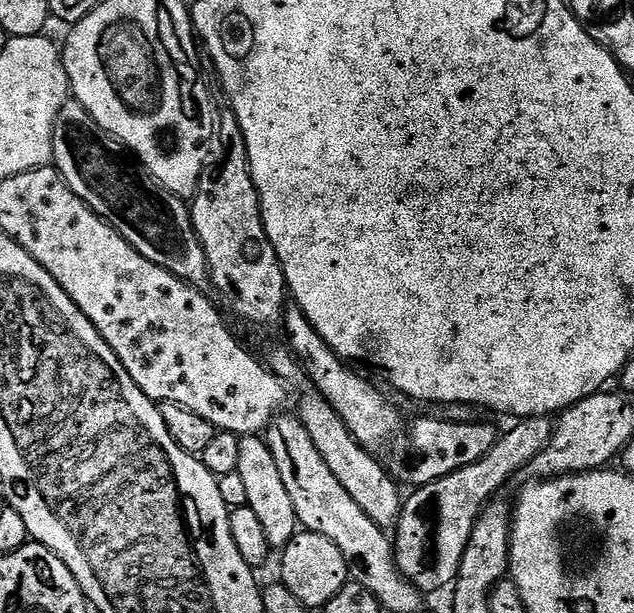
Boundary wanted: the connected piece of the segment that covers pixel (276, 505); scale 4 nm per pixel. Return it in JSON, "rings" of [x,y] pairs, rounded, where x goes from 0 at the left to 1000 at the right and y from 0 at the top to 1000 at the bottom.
{"rings":[[[415,711],[379,713],[375,762],[371,772],[382,775],[382,790],[388,794],[390,824],[394,834],[401,834],[402,843],[413,852],[413,860],[420,860],[420,879],[424,891],[431,897],[446,899],[467,878],[470,852],[464,840],[464,819],[457,816],[457,806],[445,788],[438,755],[432,755],[432,742]]]}

